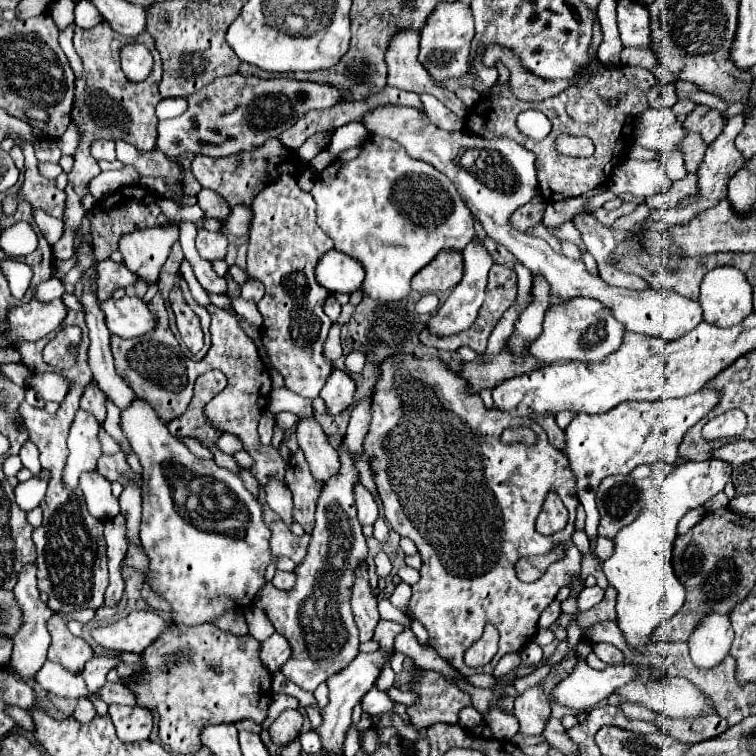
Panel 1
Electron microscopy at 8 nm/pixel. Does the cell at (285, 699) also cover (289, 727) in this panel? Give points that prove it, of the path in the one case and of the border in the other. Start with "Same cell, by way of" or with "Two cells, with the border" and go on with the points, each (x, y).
Two cells, with the border (268, 729), (271, 727), (271, 724), (273, 724), (273, 722), (285, 710), (298, 709)

